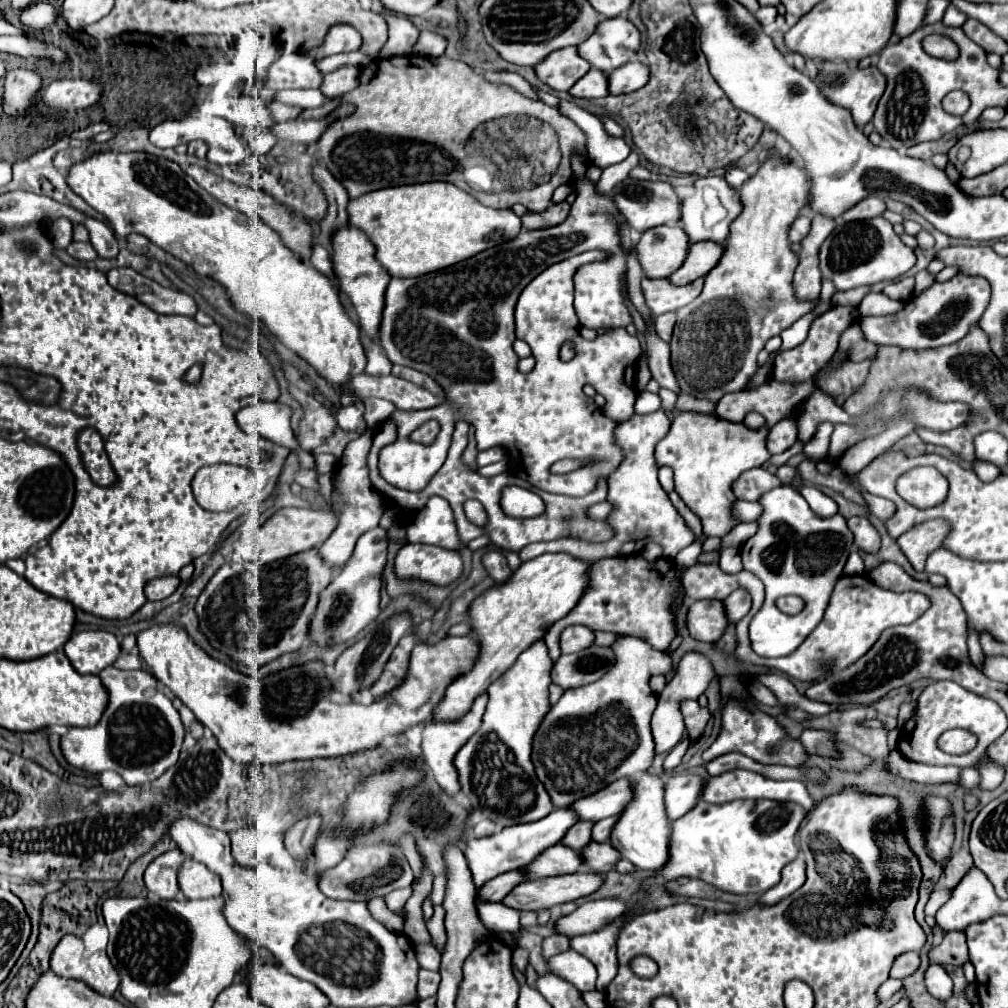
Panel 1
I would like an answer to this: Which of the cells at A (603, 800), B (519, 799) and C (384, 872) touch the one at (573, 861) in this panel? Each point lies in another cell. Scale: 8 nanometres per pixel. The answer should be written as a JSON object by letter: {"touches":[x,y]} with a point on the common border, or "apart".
{"A":"apart","B":"apart","C":"apart"}

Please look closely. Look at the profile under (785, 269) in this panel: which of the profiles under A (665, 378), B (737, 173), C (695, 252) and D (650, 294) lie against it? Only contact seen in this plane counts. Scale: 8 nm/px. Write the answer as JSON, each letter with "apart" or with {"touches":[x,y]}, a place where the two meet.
{"A":{"touches":[672,368]},"B":{"touches":[745,180]},"C":{"touches":[716,263]},"D":{"touches":[695,298]}}

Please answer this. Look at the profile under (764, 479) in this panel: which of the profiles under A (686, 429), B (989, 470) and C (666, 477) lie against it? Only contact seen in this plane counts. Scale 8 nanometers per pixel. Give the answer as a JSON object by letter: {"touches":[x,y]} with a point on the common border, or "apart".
{"A":{"touches":[738,478]},"B":"apart","C":"apart"}

